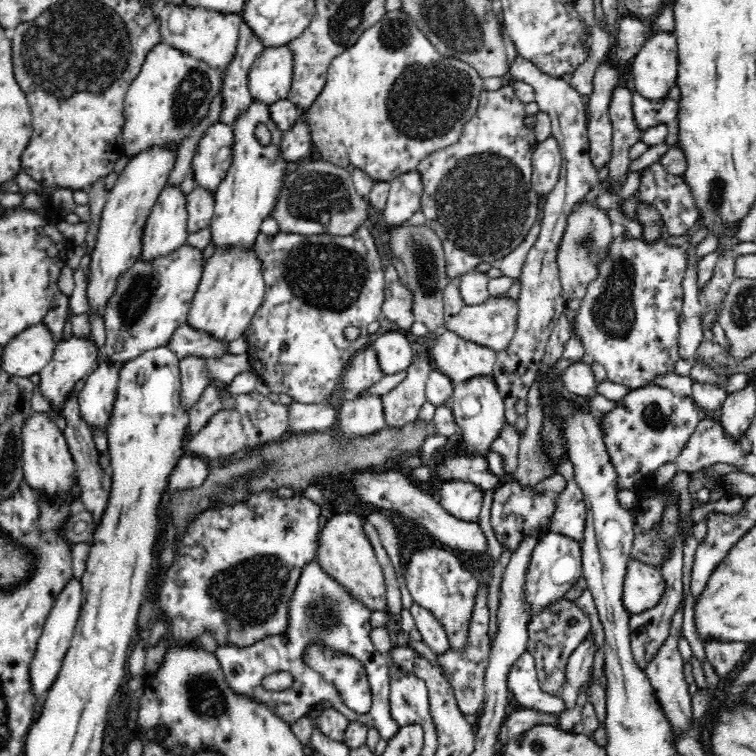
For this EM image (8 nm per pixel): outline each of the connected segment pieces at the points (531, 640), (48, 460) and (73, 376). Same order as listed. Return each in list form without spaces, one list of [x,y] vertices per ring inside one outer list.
[[[564,597],[542,607],[530,621],[528,626],[528,652],[532,654],[536,663],[538,683],[545,692],[557,699],[562,684],[564,684],[564,670],[570,653],[580,644],[580,641],[590,630],[588,614],[576,605],[575,601]]]
[[[34,412],[22,426],[23,479],[47,496],[75,496],[78,499],[77,471],[62,430],[48,412]]]
[[[72,333],[70,338],[56,343],[52,360],[38,374],[40,378],[38,387],[52,410],[58,411],[63,398],[70,391],[77,391],[84,377],[93,371],[97,364],[96,360],[98,360],[98,346],[96,340],[92,340],[92,335],[90,338],[78,338]]]

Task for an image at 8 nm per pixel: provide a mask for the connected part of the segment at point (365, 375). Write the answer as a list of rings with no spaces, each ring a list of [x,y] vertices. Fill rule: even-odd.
[[[366,346],[352,355],[347,362],[342,382],[347,397],[364,394],[368,387],[384,378],[374,346]]]

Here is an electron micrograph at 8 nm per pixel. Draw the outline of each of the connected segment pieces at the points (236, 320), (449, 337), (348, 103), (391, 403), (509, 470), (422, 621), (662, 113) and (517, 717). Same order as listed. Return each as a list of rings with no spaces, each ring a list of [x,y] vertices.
[[[256,242],[249,247],[218,245],[204,266],[187,322],[194,328],[216,335],[220,340],[234,341],[246,333],[250,321],[266,294],[262,261]]]
[[[448,328],[438,334],[432,355],[436,368],[452,381],[490,374],[497,362],[497,350],[466,339]]]
[[[404,9],[392,10],[380,22],[366,29],[357,38],[356,42],[342,51],[342,54],[333,58],[327,74],[325,90],[322,90],[320,96],[316,98],[307,110],[313,148],[319,150],[321,154],[320,159],[328,159],[328,161],[332,161],[336,165],[342,165],[342,167],[352,164],[354,167],[359,167],[366,172],[374,182],[393,181],[399,174],[410,169],[416,169],[433,152],[448,148],[448,146],[452,146],[460,140],[464,125],[474,118],[474,114],[478,110],[479,98],[483,90],[483,79],[470,64],[456,57],[440,54],[438,47],[430,41],[430,38],[426,37],[426,34],[422,33],[422,29],[408,17]]]
[[[419,357],[406,370],[406,378],[382,395],[386,425],[402,428],[420,416],[422,404],[426,402],[426,383],[430,366],[420,366]]]
[[[505,422],[498,438],[492,442],[491,451],[504,459],[505,481],[513,480],[518,466],[519,443],[522,433],[510,422]]]
[[[413,603],[409,608],[416,628],[422,635],[422,641],[425,642],[436,654],[443,653],[449,646],[446,627],[440,623],[440,619],[430,611],[430,609]]]
[[[638,91],[632,93],[634,116],[640,129],[644,130],[656,126],[656,124],[668,124],[677,120],[678,105],[669,94],[657,99],[650,99]]]
[[[519,704],[514,712],[510,711],[506,721],[502,724],[502,734],[498,738],[496,750],[508,739],[513,739],[516,735],[522,735],[525,730],[530,730],[530,727],[540,724],[556,726],[556,724],[560,724],[560,714],[548,713]]]

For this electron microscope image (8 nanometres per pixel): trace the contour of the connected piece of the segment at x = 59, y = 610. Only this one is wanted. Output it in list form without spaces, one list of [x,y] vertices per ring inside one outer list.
[[[71,576],[67,585],[60,591],[56,602],[50,611],[46,624],[43,627],[43,633],[37,642],[36,654],[30,666],[30,681],[32,681],[33,688],[35,688],[35,696],[41,704],[41,700],[46,696],[50,686],[54,682],[59,668],[62,664],[64,655],[68,648],[70,648],[71,640],[82,610],[82,585],[81,580]]]

